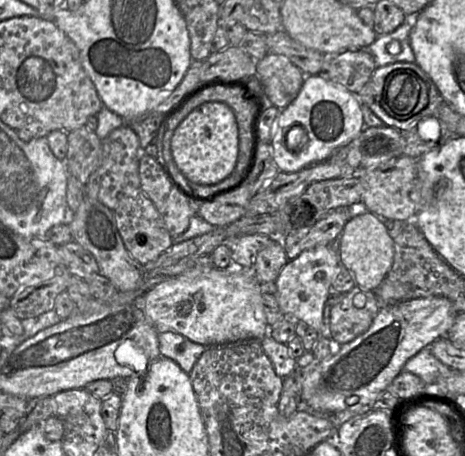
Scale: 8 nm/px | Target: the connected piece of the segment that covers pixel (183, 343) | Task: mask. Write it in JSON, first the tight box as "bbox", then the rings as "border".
{"bbox":[159,332,207,374],"border":[[[176,332],[159,333],[161,356],[175,361],[187,374],[207,348]]]}

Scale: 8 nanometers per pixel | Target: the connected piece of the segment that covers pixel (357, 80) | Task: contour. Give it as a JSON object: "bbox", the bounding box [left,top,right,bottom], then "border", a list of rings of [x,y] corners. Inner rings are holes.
{"bbox":[323,49,376,94],"border":[[[363,49],[323,55],[326,77],[353,94],[361,91],[376,69],[374,57]]]}

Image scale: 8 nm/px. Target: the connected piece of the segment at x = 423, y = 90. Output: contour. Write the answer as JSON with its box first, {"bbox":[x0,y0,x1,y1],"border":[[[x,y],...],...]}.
{"bbox":[381,69,429,121],"border":[[[406,69],[398,70],[399,74],[395,75],[388,85],[388,92],[386,94],[387,100],[382,99],[381,104],[383,108],[394,118],[404,121],[410,119],[420,113],[429,103],[429,89],[427,84],[421,77],[414,76],[407,73]]]}

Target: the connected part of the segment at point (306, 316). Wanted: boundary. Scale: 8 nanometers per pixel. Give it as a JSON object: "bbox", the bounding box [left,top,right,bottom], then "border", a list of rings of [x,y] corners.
{"bbox":[275,245,339,338],"border":[[[319,245],[288,261],[275,281],[275,296],[282,312],[287,318],[306,322],[319,333],[319,338],[331,338],[331,331],[323,322],[323,313],[339,265],[338,252],[331,245]]]}

